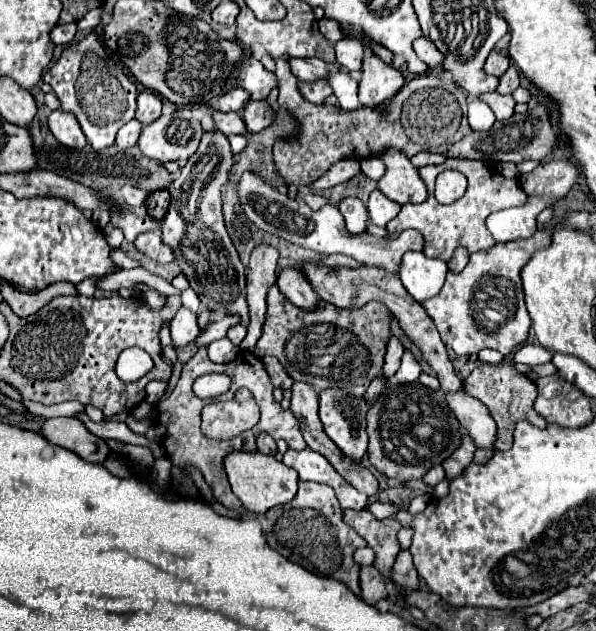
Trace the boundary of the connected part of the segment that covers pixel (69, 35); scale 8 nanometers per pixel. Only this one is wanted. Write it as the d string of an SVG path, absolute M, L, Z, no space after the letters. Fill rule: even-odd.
M70 23L70 25L56 25L54 29L52 29L52 33L50 33L50 37L52 37L52 41L56 43L56 45L62 45L62 43L70 43L72 39L74 39L74 35L76 35L76 23Z

